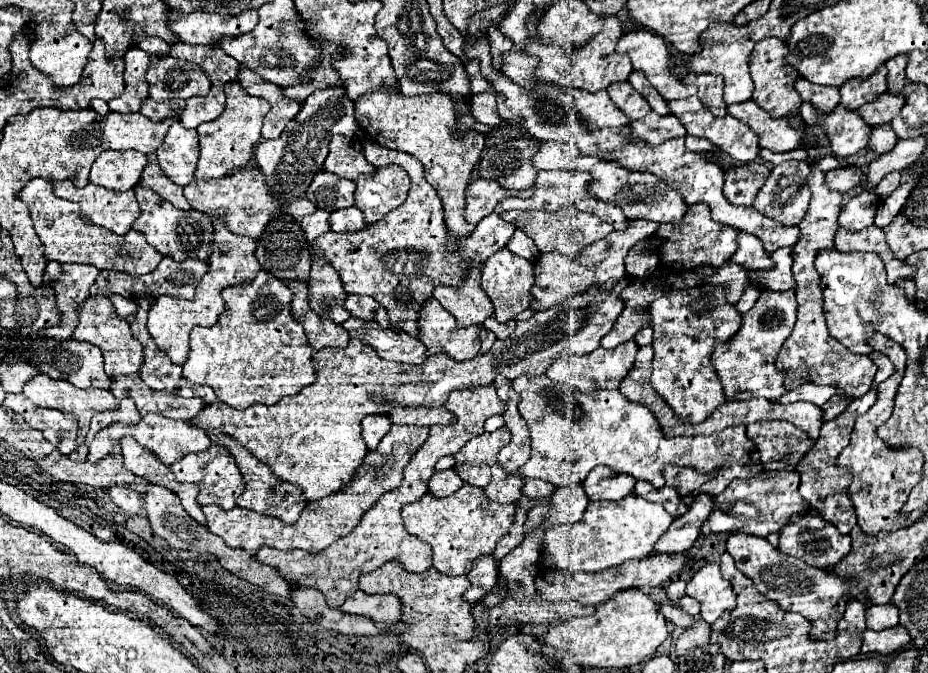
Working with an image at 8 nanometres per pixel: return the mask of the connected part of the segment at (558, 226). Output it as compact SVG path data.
M563 207L557 211L505 211L503 219L515 223L521 231L525 231L527 237L531 237L535 241L535 245L541 253L559 251L559 253L567 255L569 259L575 259L585 245L591 245L593 241L603 239L603 237L607 237L607 233L613 231L613 227L609 223L601 221L599 217L595 217L591 213L583 213L577 207Z

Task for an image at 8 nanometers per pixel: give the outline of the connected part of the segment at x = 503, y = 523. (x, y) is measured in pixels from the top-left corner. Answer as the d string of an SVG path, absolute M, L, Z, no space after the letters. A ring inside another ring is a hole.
M463 485L449 497L435 497L425 493L419 501L407 503L401 509L405 529L429 543L433 549L433 567L445 575L467 575L473 559L483 553L493 553L497 541L509 531L515 505L499 505L491 501L481 487Z

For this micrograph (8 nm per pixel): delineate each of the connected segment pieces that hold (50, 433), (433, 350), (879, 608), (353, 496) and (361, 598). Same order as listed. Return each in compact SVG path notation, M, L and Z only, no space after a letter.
M7 393L5 405L23 415L23 419L33 427L41 429L45 439L49 439L63 455L69 455L75 447L79 435L79 423L73 413L63 413L55 409L43 409L31 405L21 393Z
M433 297L419 307L417 323L419 339L425 343L427 355L437 355L445 351L455 361L465 361L479 353L479 333L483 325L473 323L471 327L459 327L455 317Z
M893 603L871 605L867 609L867 627L873 631L883 631L887 627L899 625L899 609Z
M391 425L389 433L381 439L379 447L375 451L367 451L365 461L357 467L355 477L345 485L345 489L327 495L319 501L307 503L297 523L283 523L275 517L261 515L257 511L245 509L245 507L233 507L231 511L225 511L219 505L205 505L205 527L219 535L229 547L245 549L247 553L255 555L259 547L269 545L275 549L305 549L305 551L323 551L329 547L335 539L349 535L361 521L363 513L367 513L383 493L389 493L397 489L403 481L403 469L419 449L419 445L425 441L429 429L419 425Z
M357 591L347 601L341 605L341 611L353 613L353 615L363 615L375 621L377 625L393 625L401 619L401 609L403 603L397 595L385 593L385 595L369 595L365 591Z

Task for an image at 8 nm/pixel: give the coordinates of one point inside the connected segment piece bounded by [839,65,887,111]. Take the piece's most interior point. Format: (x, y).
(853, 93)

